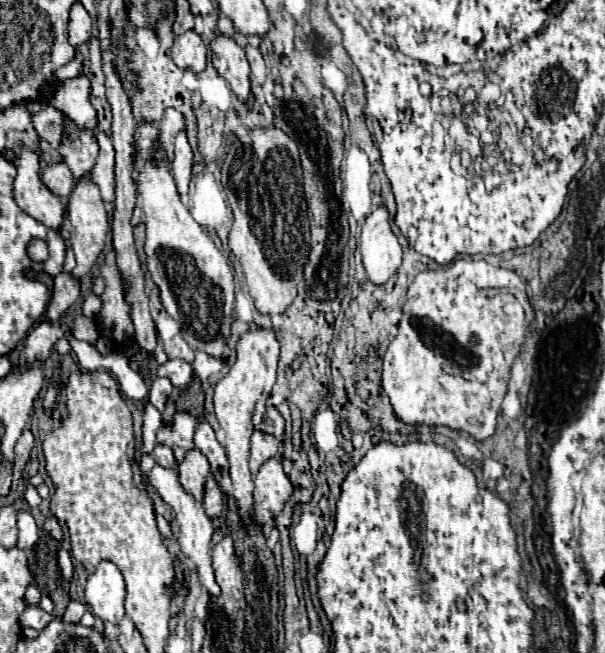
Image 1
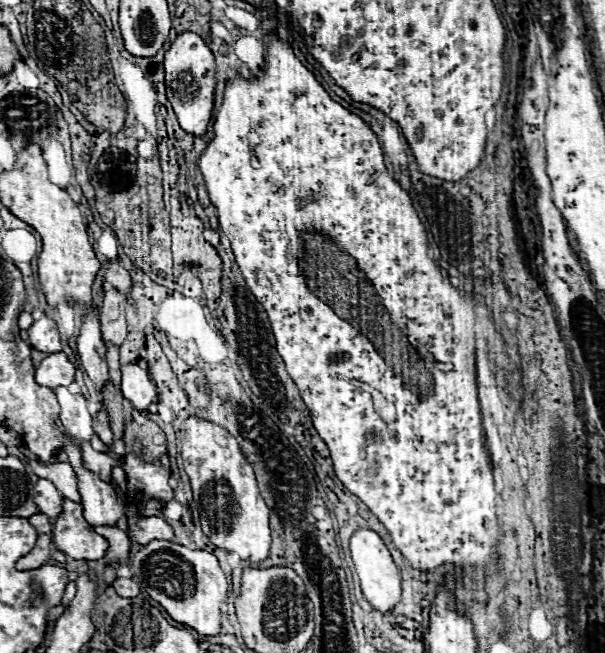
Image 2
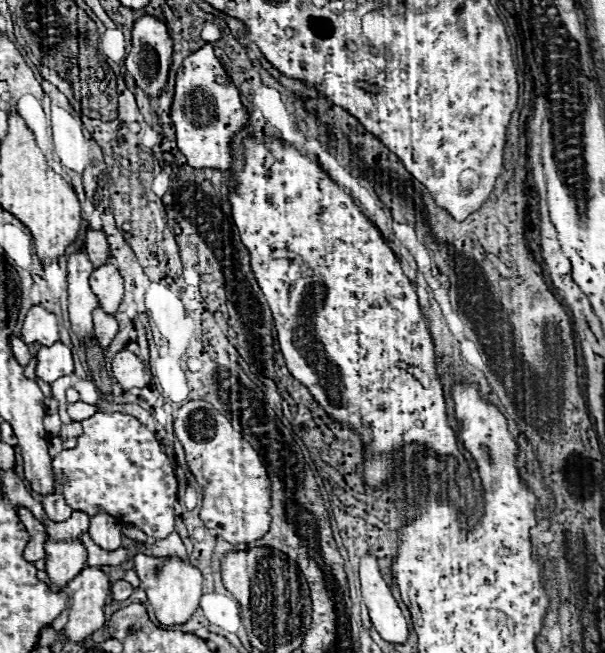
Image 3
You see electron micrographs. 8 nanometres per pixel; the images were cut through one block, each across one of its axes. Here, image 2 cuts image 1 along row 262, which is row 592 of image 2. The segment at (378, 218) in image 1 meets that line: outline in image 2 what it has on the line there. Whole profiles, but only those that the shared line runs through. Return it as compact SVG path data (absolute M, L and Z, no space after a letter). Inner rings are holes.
M356 528L356 532L350 538L350 552L352 552L352 560L362 584L364 598L380 612L392 610L400 600L400 574L380 536L368 528Z

